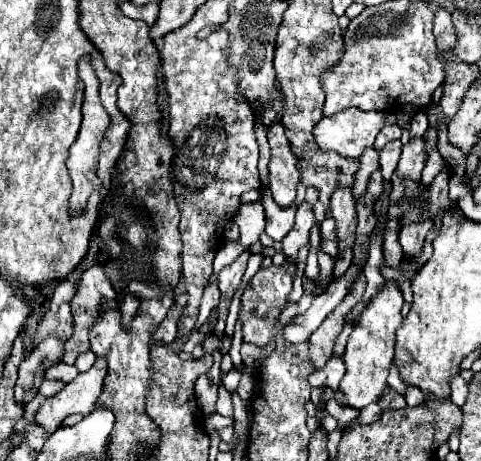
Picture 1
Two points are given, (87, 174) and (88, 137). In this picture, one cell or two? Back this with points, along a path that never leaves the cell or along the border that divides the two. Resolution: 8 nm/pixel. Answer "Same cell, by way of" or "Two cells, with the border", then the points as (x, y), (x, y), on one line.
Same cell, by way of (81, 156)

